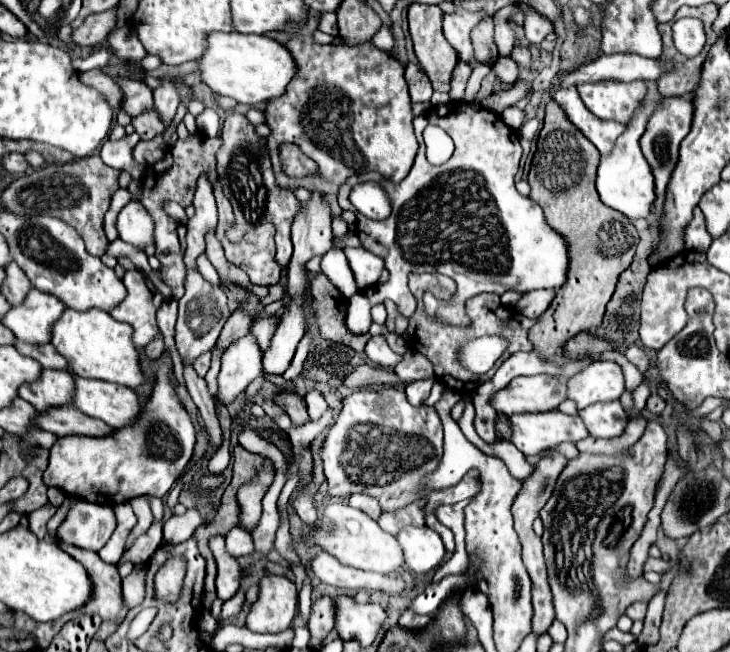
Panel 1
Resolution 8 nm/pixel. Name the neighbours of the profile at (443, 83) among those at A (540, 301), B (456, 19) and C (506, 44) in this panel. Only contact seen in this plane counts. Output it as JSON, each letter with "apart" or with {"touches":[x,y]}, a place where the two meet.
{"A":"apart","B":{"touches":[447,40]},"C":"apart"}

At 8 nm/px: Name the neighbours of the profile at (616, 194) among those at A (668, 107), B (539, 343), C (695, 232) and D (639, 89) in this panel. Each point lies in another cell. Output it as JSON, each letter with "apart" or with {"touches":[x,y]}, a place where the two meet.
{"A":{"touches":[645,157]},"B":{"touches":[601,198]},"C":"apart","D":{"touches":[637,108]}}

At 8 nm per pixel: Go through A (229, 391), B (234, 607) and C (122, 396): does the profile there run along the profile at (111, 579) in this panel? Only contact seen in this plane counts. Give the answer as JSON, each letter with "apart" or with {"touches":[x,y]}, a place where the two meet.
{"A":"apart","B":"apart","C":"apart"}

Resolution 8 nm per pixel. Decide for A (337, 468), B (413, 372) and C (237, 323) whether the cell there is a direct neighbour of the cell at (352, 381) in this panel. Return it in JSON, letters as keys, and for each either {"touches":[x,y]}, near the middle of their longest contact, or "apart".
{"A":{"touches":[391,384]},"B":{"touches":[399,378]},"C":"apart"}

